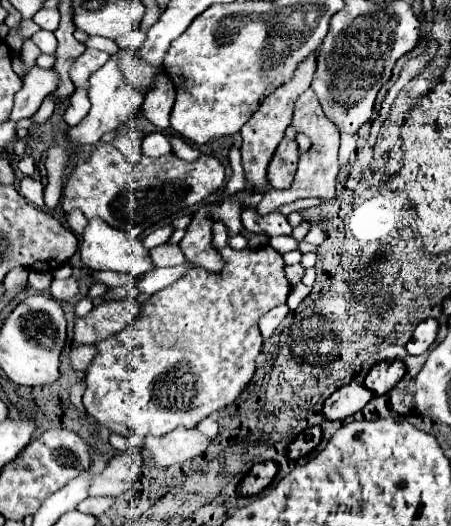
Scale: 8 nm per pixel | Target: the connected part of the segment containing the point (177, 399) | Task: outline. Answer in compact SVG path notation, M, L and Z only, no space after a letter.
M214 221L212 245L226 261L226 269L222 269L222 273L192 265L170 287L150 295L132 325L96 343L98 353L86 369L86 391L82 403L88 415L92 415L100 425L124 437L158 437L180 425L196 427L198 421L232 403L250 383L256 369L256 357L264 343L258 319L272 307L286 303L292 287L284 273L286 263L276 249L264 245L258 249L234 251L228 245L228 239L230 235L226 225L222 221Z

